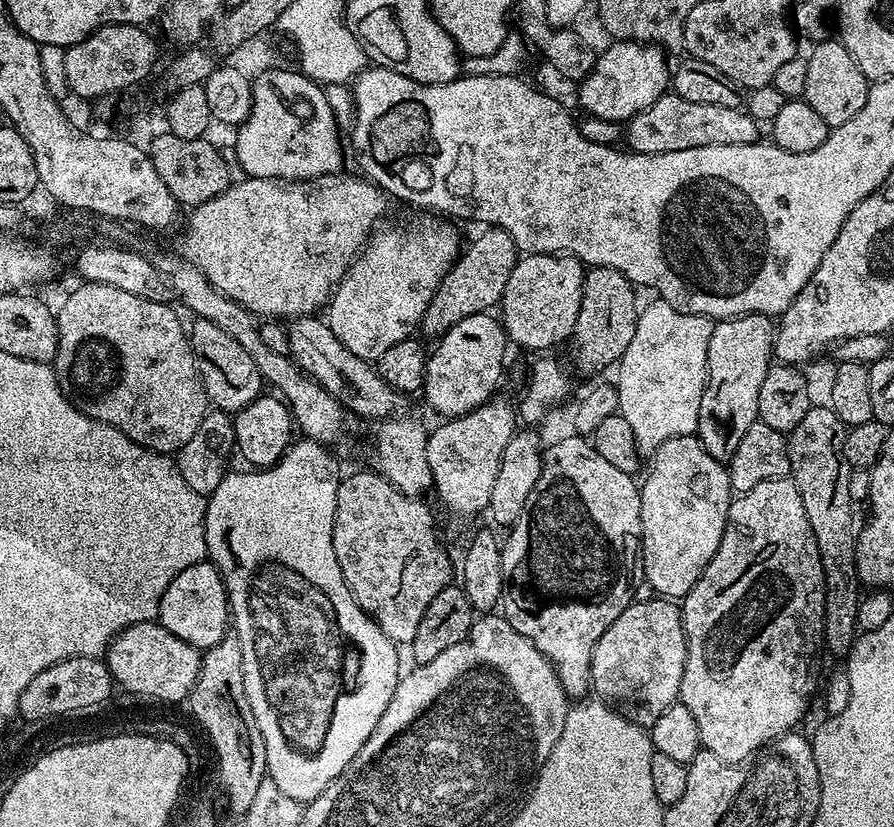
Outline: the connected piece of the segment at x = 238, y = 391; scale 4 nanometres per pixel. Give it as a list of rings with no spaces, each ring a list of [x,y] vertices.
[[[196,318],[190,324],[190,343],[192,346],[191,359],[196,360],[196,368],[200,371],[200,380],[204,383],[204,392],[213,400],[215,407],[223,412],[235,414],[242,411],[250,402],[261,395],[262,381],[258,366],[254,366],[254,358],[221,330],[214,322]]]

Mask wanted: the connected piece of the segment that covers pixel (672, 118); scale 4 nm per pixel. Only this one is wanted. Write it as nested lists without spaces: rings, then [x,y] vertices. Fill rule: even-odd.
[[[673,92],[664,93],[653,106],[642,110],[626,124],[627,147],[642,154],[690,150],[694,146],[742,146],[761,139],[761,125],[743,107],[689,102]]]

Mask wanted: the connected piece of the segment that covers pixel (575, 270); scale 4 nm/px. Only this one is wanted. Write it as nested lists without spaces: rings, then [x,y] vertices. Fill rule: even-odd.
[[[534,252],[519,257],[498,305],[498,319],[509,341],[540,352],[569,339],[582,306],[586,266],[571,254]]]

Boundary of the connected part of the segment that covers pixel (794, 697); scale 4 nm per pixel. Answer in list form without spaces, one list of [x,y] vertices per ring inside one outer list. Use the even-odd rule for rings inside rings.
[[[783,476],[770,482],[758,482],[754,490],[739,493],[733,499],[722,542],[718,542],[718,550],[714,558],[710,558],[698,582],[683,597],[680,617],[684,627],[686,662],[682,670],[679,703],[684,704],[694,716],[703,751],[714,754],[727,764],[742,764],[771,740],[777,740],[797,727],[796,723],[808,712],[808,699],[816,688],[812,671],[816,668],[816,655],[822,652],[824,643],[824,571],[822,558],[818,554],[818,542],[814,542],[814,530],[810,530],[810,518],[806,518],[806,510],[802,506],[802,494],[798,494],[798,486],[792,479]]]

